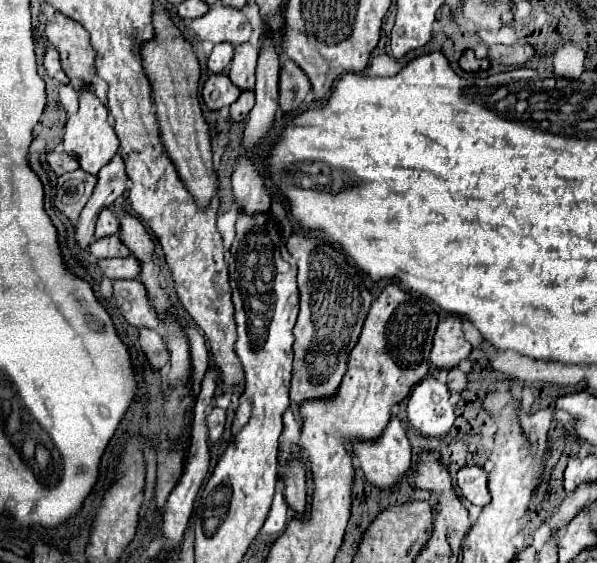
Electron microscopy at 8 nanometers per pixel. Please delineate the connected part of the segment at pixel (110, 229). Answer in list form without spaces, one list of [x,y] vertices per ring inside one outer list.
[[[103,209],[99,213],[99,219],[97,219],[97,229],[95,229],[95,237],[101,239],[101,237],[107,237],[107,235],[113,235],[119,231],[119,221],[117,217],[113,215],[111,209]]]

